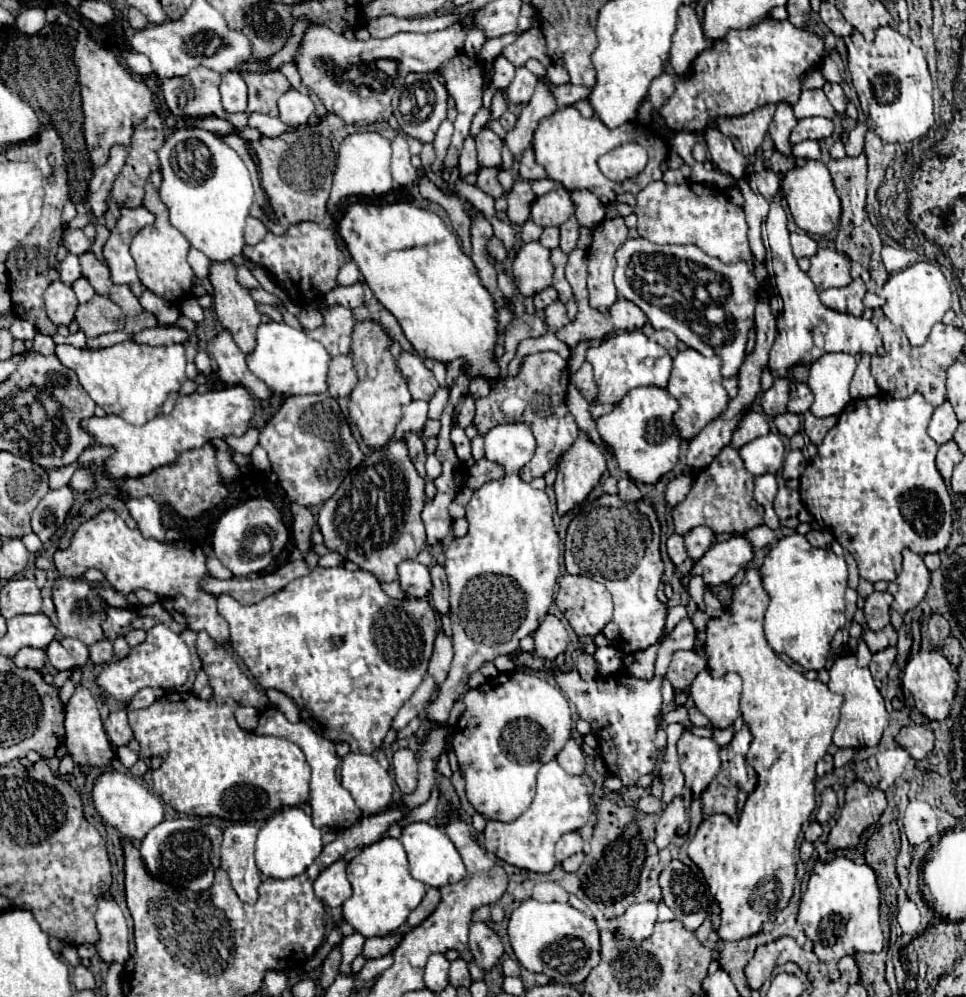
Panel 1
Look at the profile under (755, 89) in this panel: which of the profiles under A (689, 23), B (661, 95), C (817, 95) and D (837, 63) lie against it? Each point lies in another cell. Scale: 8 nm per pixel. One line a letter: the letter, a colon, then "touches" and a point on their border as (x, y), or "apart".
A: touches (692, 61)
B: touches (671, 95)
C: touches (799, 97)
D: touches (822, 60)

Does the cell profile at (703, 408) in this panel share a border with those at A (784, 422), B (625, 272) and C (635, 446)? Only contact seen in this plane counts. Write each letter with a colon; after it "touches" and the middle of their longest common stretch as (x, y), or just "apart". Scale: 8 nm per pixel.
A: apart
B: touches (709, 357)
C: touches (675, 413)

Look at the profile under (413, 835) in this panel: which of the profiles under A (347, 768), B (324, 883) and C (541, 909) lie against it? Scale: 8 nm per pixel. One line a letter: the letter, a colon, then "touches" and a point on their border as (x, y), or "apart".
A: apart
B: apart
C: apart

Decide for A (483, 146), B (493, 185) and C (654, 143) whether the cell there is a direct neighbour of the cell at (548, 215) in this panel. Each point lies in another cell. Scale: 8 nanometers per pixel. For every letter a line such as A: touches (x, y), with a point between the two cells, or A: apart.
A: apart
B: apart
C: touches (563, 187)

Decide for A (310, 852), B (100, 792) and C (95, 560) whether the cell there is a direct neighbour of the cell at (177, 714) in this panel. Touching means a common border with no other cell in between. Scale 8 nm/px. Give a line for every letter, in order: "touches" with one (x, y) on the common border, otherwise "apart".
A: touches (278, 810)
B: touches (159, 797)
C: touches (212, 638)

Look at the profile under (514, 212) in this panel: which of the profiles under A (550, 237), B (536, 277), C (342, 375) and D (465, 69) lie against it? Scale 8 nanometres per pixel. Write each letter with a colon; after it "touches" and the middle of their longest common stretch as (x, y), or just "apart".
A: apart
B: apart
C: apart
D: apart

